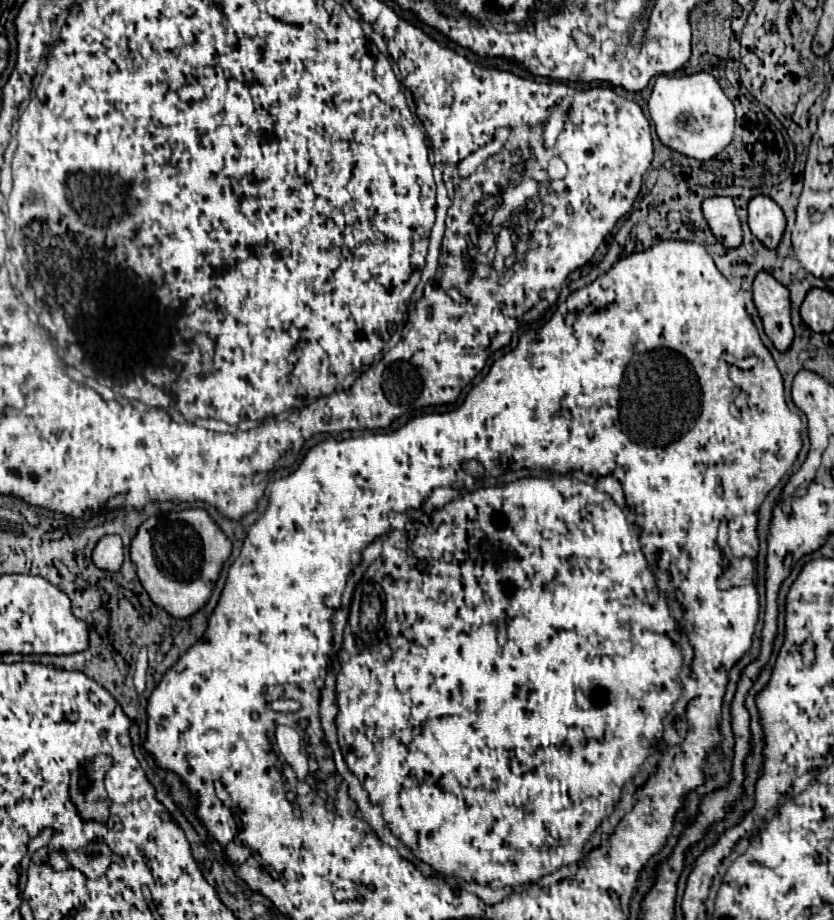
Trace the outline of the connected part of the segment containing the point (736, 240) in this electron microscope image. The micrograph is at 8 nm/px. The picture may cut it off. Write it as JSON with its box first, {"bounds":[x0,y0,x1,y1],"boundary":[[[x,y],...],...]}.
{"bounds":[703,196,741,248],"boundary":[[[713,196],[703,200],[705,220],[719,242],[727,248],[737,248],[741,244],[741,222],[735,212],[733,198]]]}

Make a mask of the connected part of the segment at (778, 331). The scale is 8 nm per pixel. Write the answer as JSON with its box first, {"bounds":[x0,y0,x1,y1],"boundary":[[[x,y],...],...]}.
{"bounds":[753,272,793,352],"boundary":[[[759,272],[753,282],[753,302],[763,320],[765,334],[771,338],[777,350],[785,352],[793,340],[789,290],[769,272]]]}

